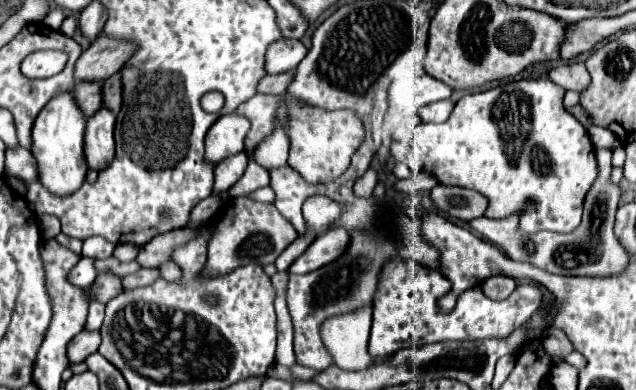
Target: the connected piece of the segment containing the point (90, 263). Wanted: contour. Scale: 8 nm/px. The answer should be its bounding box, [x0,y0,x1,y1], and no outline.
[68,258,96,288]

